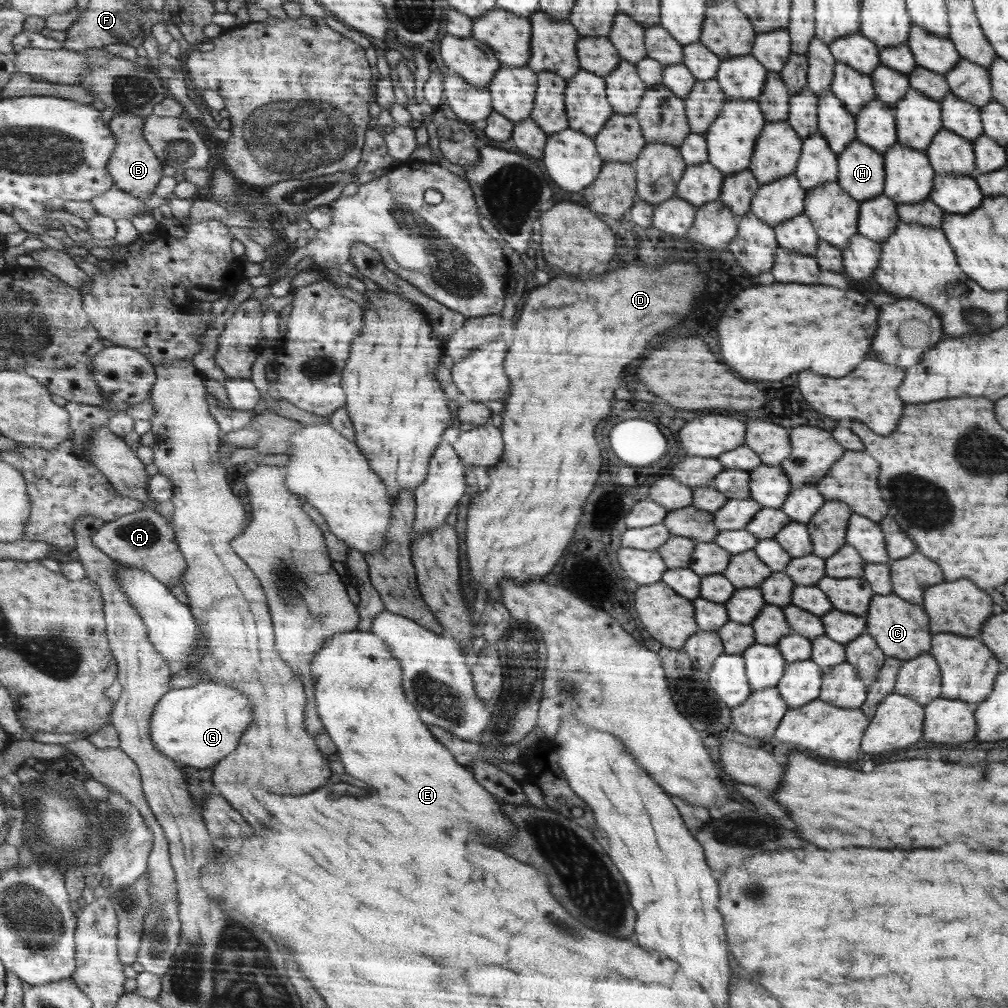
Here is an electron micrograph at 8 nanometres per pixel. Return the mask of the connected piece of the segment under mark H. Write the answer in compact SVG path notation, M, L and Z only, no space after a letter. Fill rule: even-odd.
M860 141L850 142L838 158L838 183L857 202L869 201L884 194L885 157L874 147Z

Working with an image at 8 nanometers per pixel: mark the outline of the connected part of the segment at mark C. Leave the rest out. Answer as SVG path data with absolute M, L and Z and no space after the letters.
M876 594L873 597L869 606L869 614L866 619L868 620L868 628L866 632L873 635L877 641L877 645L881 647L888 657L894 657L902 661L907 661L914 657L922 656L922 653L930 652L930 632L928 632L928 620L926 624L918 622L918 616L926 616L924 610L916 604L910 604L906 600L902 600L900 596L890 596Z

